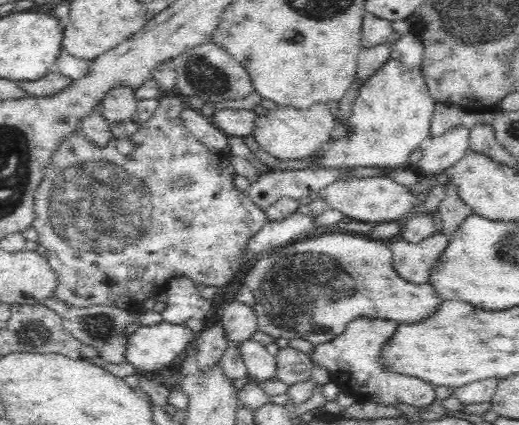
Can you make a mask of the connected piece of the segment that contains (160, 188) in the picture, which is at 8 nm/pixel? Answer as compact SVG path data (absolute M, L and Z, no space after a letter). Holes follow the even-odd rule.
M164 95L160 97L160 105L154 111L150 121L142 123L138 131L128 138L116 139L112 137L104 147L96 147L93 141L88 141L80 127L70 137L66 137L52 159L46 165L44 179L40 187L34 193L34 206L36 206L36 219L32 226L39 233L38 243L46 249L46 260L52 269L58 274L58 285L55 296L58 300L66 302L72 308L90 308L94 305L108 305L120 307L130 313L142 306L143 302L166 292L168 283L172 277L189 277L194 283L225 286L234 273L240 269L243 249L248 240L267 221L265 214L257 211L256 205L249 199L247 194L241 193L234 186L235 169L228 160L228 155L220 154L206 147L197 137L183 124L181 111L186 108L183 99ZM84 163L112 163L122 167L128 177L142 179L142 183L148 187L150 193L150 225L146 227L146 233L136 239L136 243L130 243L118 253L106 251L106 253L94 253L94 251L80 251L68 245L68 241L62 239L62 235L56 235L54 227L50 223L50 191L54 187L54 179L58 173L70 167L82 167Z

